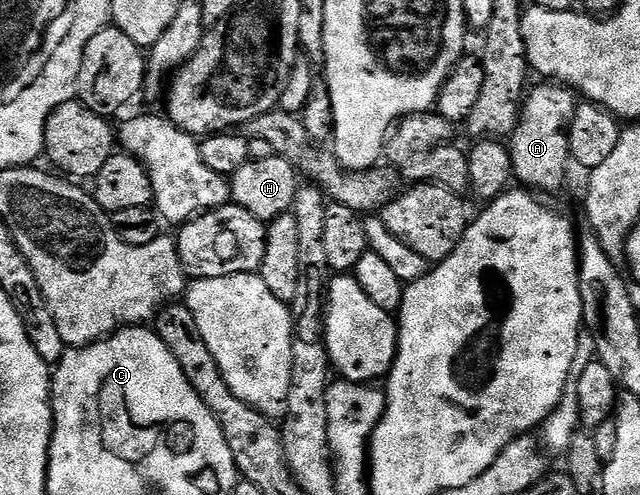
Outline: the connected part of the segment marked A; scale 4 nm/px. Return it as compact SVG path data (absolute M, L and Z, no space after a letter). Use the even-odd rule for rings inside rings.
M541 82L538 88L530 87L523 101L521 115L517 122L507 147L511 154L513 163L513 174L516 183L532 190L534 193L557 192L565 184L565 171L571 168L571 157L569 155L569 131L571 122L575 122L575 110L579 103L578 93L565 85L556 82Z

